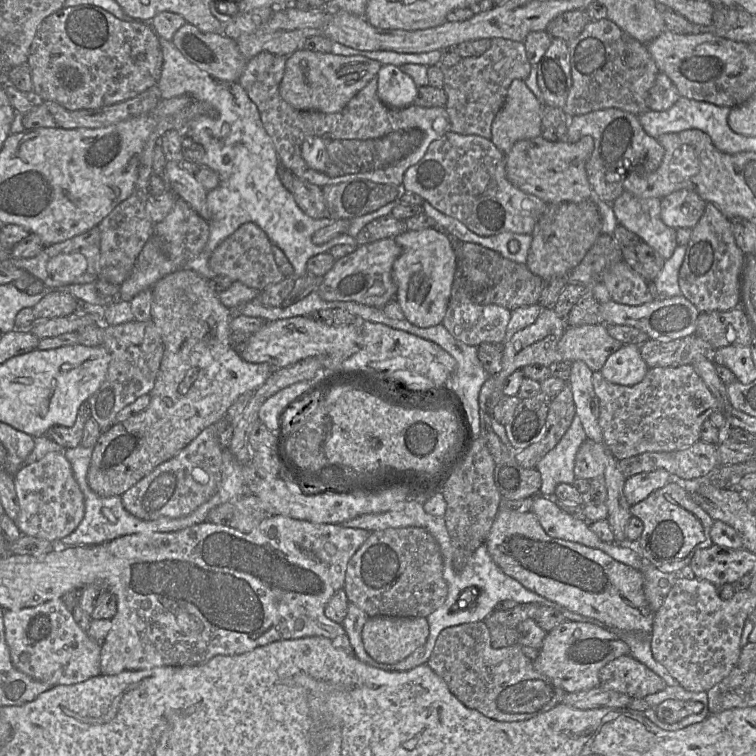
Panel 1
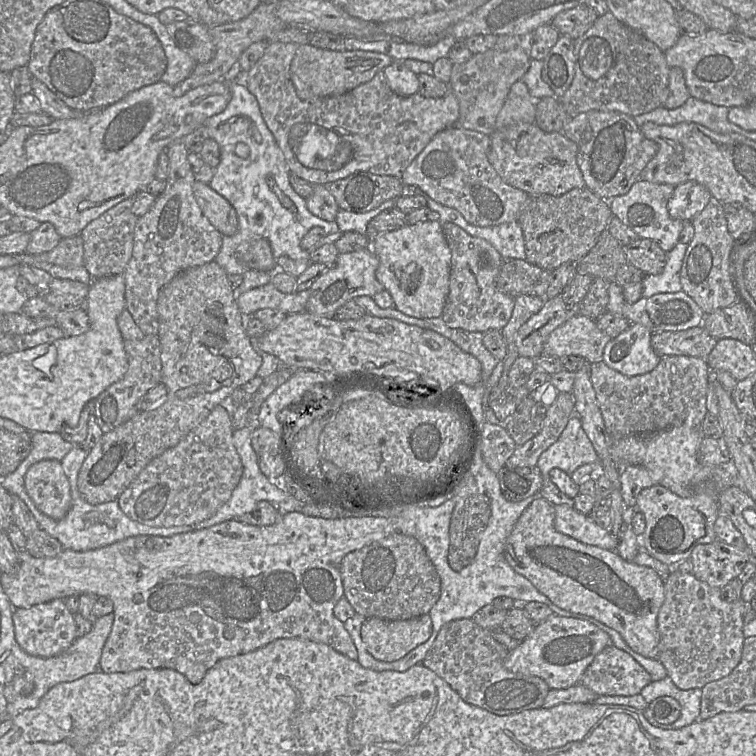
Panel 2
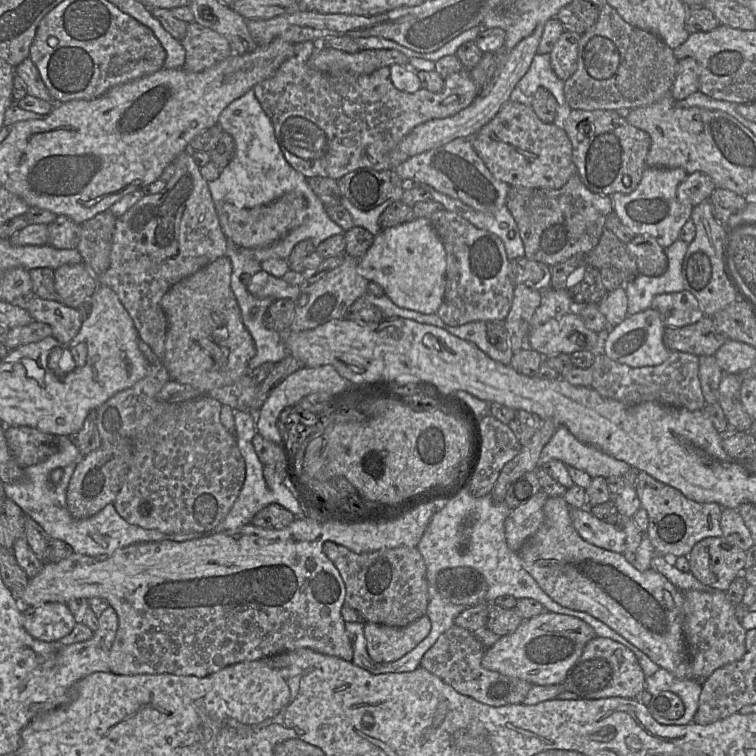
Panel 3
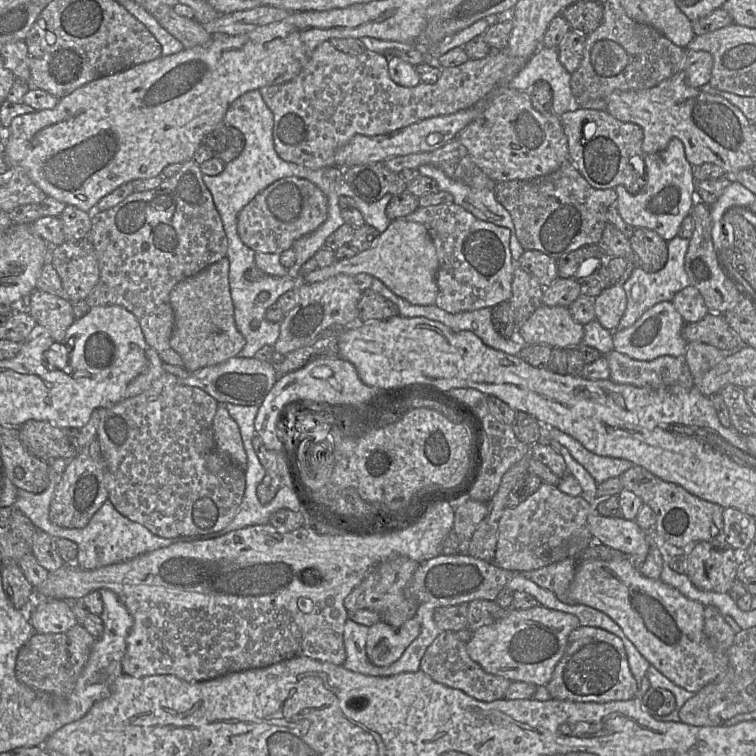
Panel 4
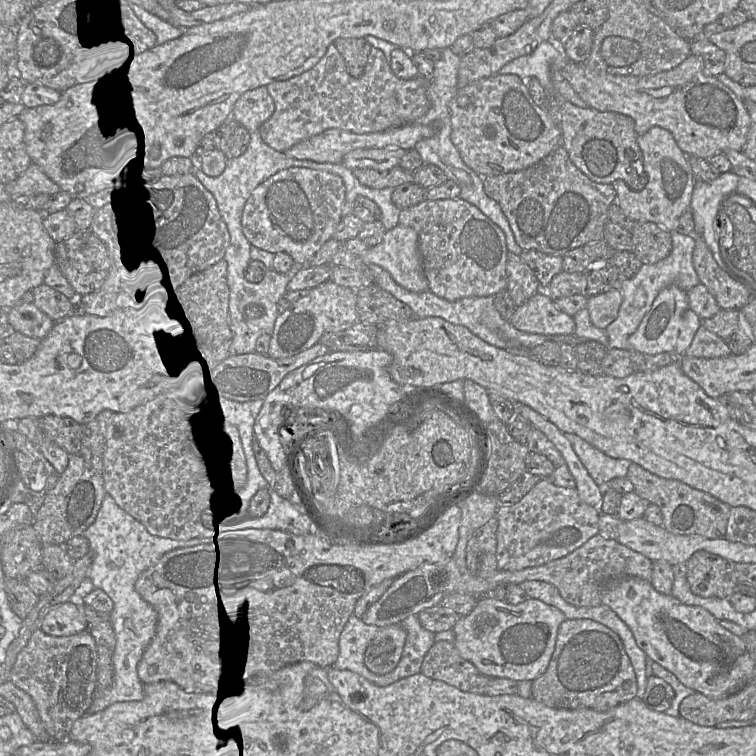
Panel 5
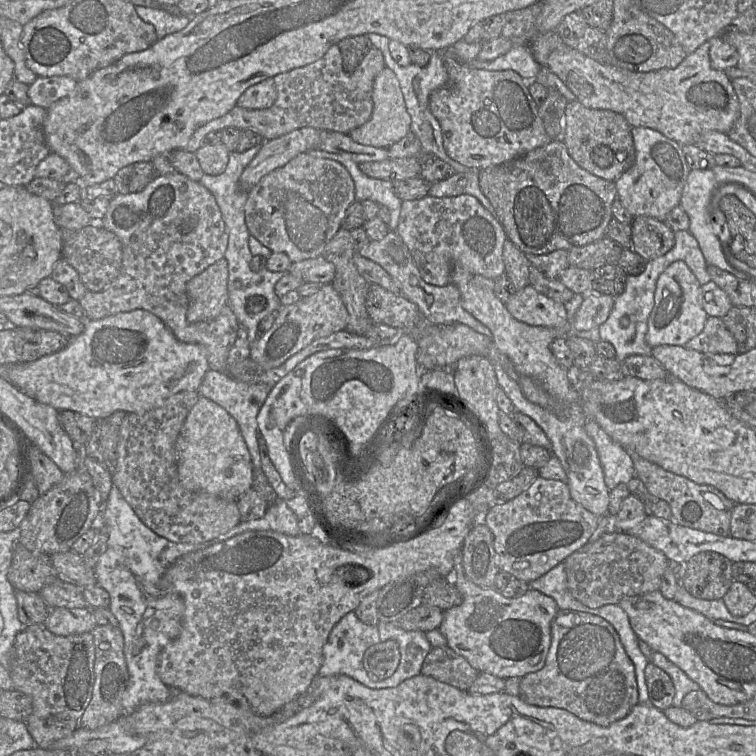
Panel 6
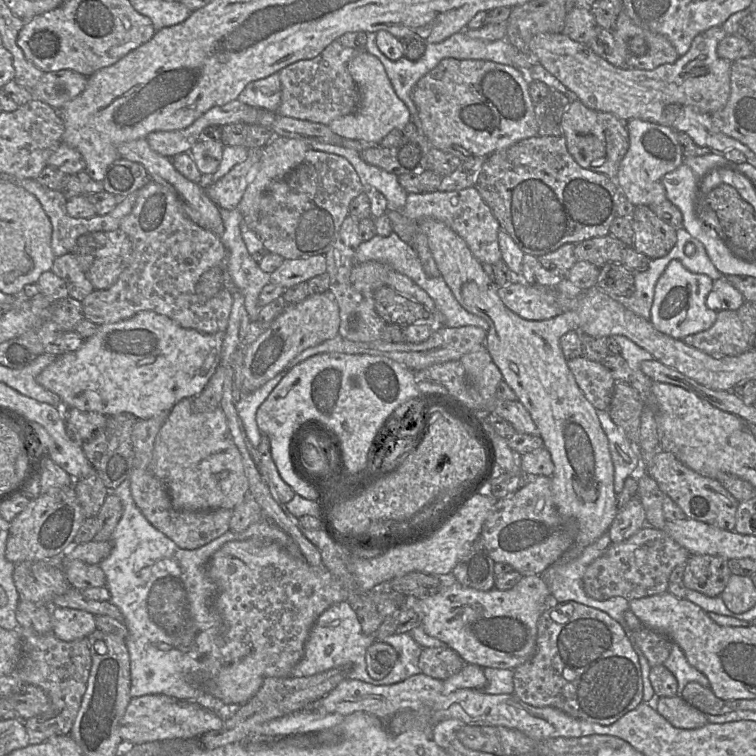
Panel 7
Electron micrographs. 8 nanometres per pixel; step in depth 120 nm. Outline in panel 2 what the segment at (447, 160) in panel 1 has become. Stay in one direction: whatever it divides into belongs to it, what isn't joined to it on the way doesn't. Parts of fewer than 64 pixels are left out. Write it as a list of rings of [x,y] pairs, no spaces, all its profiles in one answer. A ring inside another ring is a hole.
[[[453,126],[439,132],[405,169],[404,185],[419,187],[436,202],[456,209],[467,222],[479,227],[518,221],[529,195],[505,183],[488,159],[490,136]]]

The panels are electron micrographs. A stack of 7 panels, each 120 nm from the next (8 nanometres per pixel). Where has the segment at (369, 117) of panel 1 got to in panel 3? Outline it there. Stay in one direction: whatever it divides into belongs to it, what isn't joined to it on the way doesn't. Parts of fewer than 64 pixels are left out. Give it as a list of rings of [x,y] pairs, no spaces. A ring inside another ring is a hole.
[[[311,41],[294,44],[294,54],[285,60],[270,78],[257,83],[252,88],[256,98],[273,124],[276,140],[285,159],[295,170],[303,174],[307,179],[320,176],[329,177],[338,181],[344,175],[360,168],[372,168],[378,171],[394,170],[399,163],[410,158],[406,154],[400,152],[397,146],[401,140],[412,131],[413,128],[428,120],[446,118],[457,114],[461,110],[467,108],[475,100],[479,93],[475,83],[470,77],[469,70],[465,68],[459,72],[448,75],[444,79],[444,88],[439,93],[432,93],[423,88],[420,88],[414,93],[407,93],[398,90],[390,80],[390,67],[388,66],[379,68],[367,75],[329,75],[322,73],[308,66],[308,60],[317,47],[317,44],[319,43],[314,43]]]

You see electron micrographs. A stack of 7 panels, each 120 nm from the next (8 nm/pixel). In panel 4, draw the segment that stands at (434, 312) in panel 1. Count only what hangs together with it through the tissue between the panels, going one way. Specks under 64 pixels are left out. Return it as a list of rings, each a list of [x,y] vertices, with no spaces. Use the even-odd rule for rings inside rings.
[[[404,218],[391,221],[387,229],[378,238],[375,247],[361,251],[347,259],[337,260],[333,264],[317,268],[302,277],[305,283],[317,283],[339,274],[355,276],[367,273],[382,281],[393,293],[413,305],[434,305],[438,294],[436,282],[439,260],[428,229],[421,223]]]

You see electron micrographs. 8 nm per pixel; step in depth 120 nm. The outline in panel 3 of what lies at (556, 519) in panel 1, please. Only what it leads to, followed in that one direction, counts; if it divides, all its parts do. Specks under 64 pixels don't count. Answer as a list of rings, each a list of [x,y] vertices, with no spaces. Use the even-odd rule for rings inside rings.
[[[572,508],[570,515],[574,528],[585,541],[623,554],[626,548],[626,536],[618,524],[609,524],[598,519],[589,508]]]

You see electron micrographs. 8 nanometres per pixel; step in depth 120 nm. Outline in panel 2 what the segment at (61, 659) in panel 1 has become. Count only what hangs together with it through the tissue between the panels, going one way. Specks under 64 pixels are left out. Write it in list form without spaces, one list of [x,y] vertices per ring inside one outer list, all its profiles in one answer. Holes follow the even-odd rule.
[[[53,599],[29,608],[15,608],[12,619],[18,645],[32,656],[49,658],[59,655],[76,639],[74,615],[67,609],[63,599]]]

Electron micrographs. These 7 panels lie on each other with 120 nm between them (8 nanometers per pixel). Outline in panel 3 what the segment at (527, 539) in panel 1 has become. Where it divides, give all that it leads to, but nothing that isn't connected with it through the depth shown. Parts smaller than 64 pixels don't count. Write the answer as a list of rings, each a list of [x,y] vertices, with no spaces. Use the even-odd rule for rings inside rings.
[[[552,496],[547,499],[542,526],[518,551],[523,568],[556,603],[571,610],[588,613],[605,623],[676,678],[692,679],[682,627],[684,592],[657,571],[639,571],[622,553],[609,551],[585,541],[572,524],[570,508],[563,497]]]

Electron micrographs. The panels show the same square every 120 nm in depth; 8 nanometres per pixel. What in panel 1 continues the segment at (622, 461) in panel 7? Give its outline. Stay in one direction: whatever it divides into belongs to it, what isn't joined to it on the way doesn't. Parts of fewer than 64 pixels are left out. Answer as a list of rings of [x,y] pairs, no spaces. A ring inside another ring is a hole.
[[[575,415],[559,443],[536,466],[542,480],[540,495],[550,497],[555,495],[556,487],[560,483],[573,484],[576,479],[574,475],[576,454],[586,439],[588,437],[582,422],[579,416]]]

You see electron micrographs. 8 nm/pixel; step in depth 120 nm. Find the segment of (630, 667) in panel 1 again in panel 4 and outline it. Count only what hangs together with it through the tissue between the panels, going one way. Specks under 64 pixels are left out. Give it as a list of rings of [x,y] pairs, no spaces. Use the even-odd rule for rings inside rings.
[[[579,626],[569,634],[564,655],[545,687],[551,699],[595,703],[630,700],[638,690],[621,639],[591,626]]]

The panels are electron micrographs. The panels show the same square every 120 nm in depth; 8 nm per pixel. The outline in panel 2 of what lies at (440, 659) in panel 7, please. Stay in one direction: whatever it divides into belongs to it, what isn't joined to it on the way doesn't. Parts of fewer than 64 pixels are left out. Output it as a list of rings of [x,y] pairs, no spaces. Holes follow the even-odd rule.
[[[470,618],[446,623],[421,663],[444,679],[465,702],[493,714],[504,716],[542,707],[550,687],[539,677],[509,671],[504,662],[510,651],[494,639],[492,632]]]

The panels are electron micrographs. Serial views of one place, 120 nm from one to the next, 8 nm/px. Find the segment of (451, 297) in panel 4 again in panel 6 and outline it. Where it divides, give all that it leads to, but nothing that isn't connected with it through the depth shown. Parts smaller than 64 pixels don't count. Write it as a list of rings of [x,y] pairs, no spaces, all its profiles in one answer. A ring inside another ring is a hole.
[[[467,193],[440,198],[428,195],[402,201],[396,231],[422,278],[431,285],[446,286],[451,283],[454,267],[493,280],[505,273],[503,245],[508,239],[506,233],[497,218],[477,198]]]

